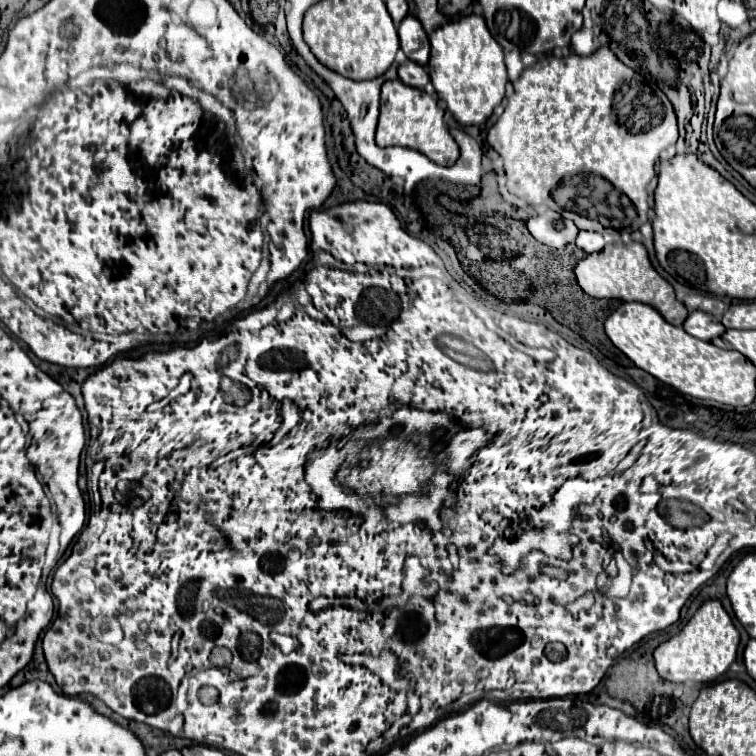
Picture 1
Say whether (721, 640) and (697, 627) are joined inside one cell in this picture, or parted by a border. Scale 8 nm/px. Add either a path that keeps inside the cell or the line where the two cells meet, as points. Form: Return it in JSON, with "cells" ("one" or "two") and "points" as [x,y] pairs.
{"cells":"one","points":[[714,638],[706,629]]}

